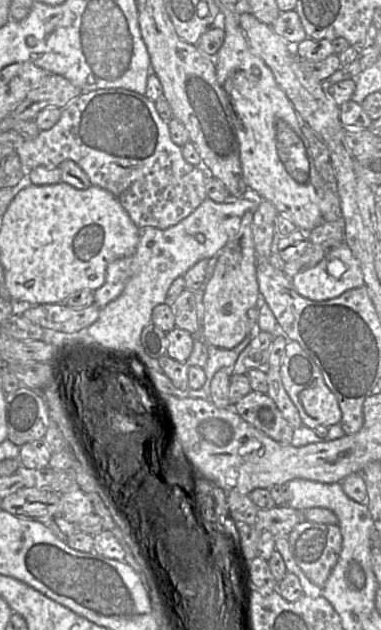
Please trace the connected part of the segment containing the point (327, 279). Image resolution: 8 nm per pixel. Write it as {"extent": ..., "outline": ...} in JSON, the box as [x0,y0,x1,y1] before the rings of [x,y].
{"extent":[291,243,364,301],"outline":[[[345,243],[328,249],[317,265],[291,280],[299,295],[312,301],[334,299],[364,285],[360,264]]]}

